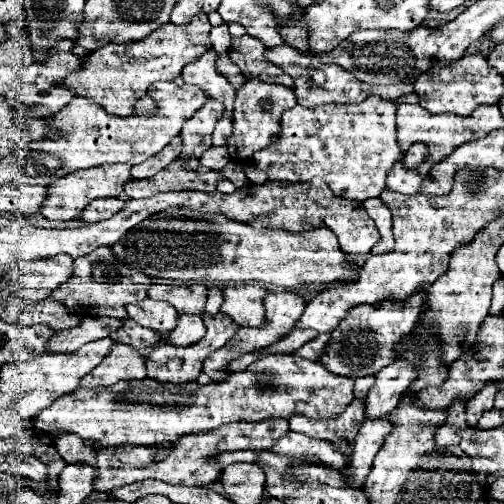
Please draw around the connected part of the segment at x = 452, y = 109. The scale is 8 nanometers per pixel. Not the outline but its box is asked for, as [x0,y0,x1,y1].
[415,54,503,114]

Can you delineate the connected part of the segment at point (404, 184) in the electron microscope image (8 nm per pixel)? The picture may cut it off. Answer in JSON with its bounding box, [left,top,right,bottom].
[385,160,421,194]

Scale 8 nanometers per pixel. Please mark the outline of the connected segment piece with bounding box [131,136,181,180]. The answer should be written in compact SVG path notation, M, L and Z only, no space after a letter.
M177 136L175 140L171 140L171 144L167 144L167 148L163 148L163 152L151 156L151 158L145 160L143 164L133 166L133 168L131 168L131 178L135 178L135 180L149 178L149 176L157 174L159 170L167 168L179 154L181 154L181 138Z

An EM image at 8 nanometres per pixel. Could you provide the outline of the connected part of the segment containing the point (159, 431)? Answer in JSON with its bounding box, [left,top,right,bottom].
[35,354,353,446]

